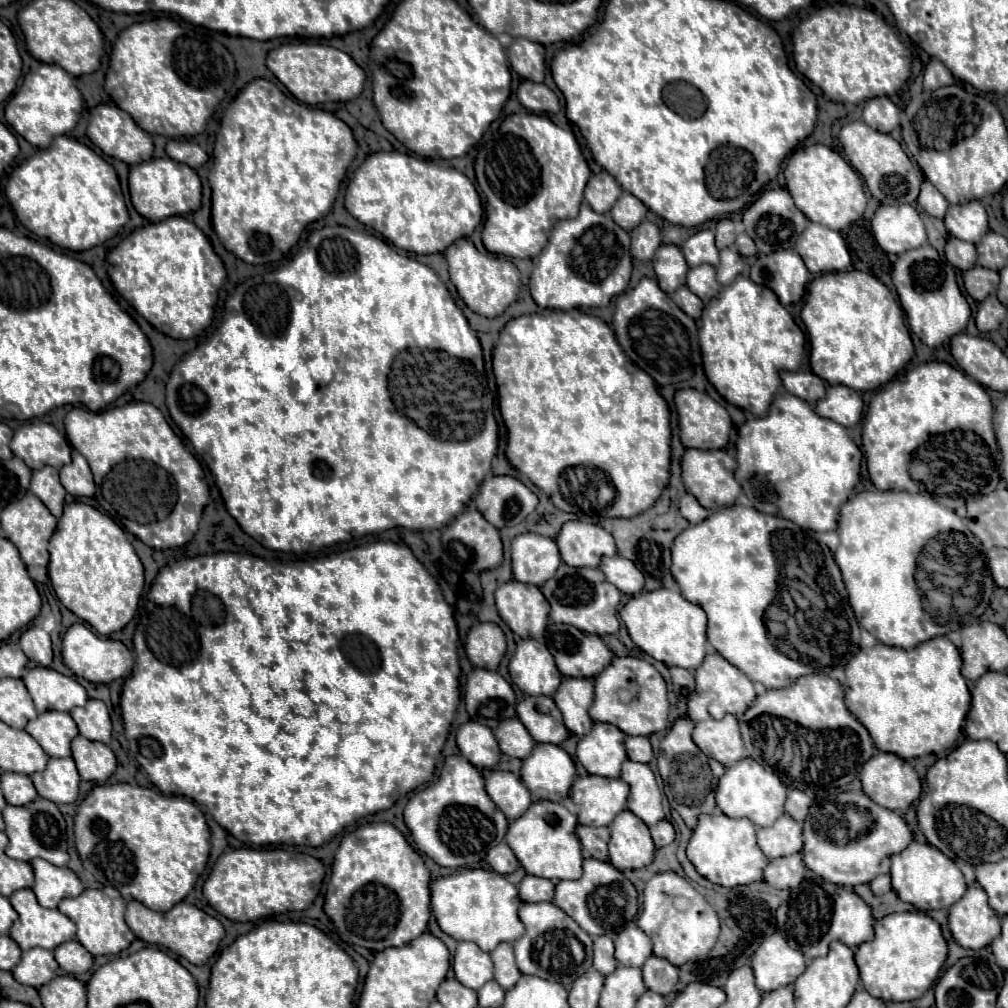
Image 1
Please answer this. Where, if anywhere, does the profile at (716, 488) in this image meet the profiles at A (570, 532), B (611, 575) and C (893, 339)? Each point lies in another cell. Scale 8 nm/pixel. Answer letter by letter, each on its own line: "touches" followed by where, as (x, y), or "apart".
A: apart
B: apart
C: apart

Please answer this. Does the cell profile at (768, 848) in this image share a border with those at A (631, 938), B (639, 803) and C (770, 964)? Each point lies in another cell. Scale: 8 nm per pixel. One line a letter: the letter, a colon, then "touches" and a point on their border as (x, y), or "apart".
A: apart
B: apart
C: apart

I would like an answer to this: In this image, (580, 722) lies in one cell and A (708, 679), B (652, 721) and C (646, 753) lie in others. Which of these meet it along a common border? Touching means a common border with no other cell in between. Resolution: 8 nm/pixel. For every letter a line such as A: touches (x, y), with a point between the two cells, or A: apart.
A: apart
B: touches (592, 701)
C: apart

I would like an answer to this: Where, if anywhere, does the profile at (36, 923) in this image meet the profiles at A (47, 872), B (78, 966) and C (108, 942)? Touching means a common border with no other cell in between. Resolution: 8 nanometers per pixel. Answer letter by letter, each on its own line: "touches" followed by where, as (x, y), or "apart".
A: touches (38, 901)
B: touches (64, 942)
C: touches (70, 920)

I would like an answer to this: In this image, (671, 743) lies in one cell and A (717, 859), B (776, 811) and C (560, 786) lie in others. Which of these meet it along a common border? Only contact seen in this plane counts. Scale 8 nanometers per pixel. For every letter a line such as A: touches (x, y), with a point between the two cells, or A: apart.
A: touches (704, 814)
B: touches (714, 791)
C: apart

